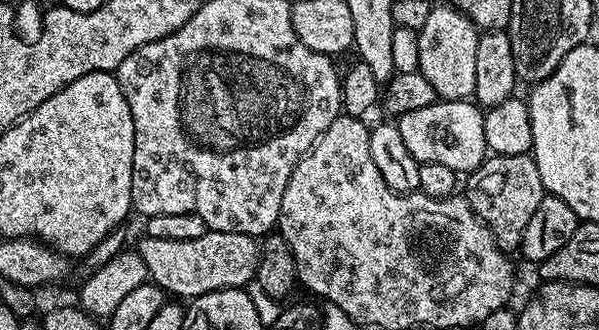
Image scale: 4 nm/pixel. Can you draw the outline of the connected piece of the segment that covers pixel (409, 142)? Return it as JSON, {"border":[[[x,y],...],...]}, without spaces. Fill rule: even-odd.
{"border":[[[471,100],[463,101],[444,101],[444,113],[429,111],[426,109],[415,109],[409,113],[401,112],[398,118],[402,143],[406,143],[406,151],[414,155],[418,162],[443,163],[446,167],[455,169],[457,174],[467,175],[473,169],[477,169],[484,162],[486,156],[486,146],[483,137],[483,114]]]}

